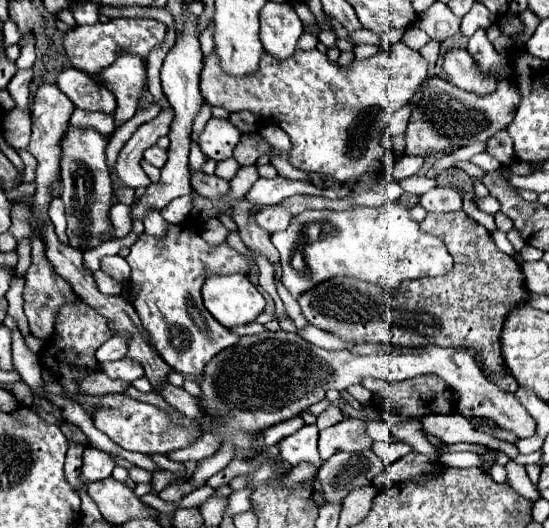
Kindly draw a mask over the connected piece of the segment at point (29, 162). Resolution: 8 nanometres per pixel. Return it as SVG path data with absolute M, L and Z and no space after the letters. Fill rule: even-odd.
M21 150L17 152L21 156L24 164L24 182L33 182L35 180L35 170L37 167L37 160L27 152L27 150Z

